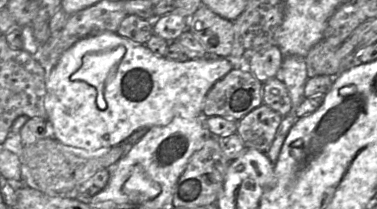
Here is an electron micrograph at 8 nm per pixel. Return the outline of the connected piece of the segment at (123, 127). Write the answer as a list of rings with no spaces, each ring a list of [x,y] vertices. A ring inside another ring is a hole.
[[[116,32],[83,38],[66,50],[48,70],[44,105],[49,134],[63,144],[65,150],[79,157],[103,155],[139,129],[165,126],[175,117],[203,117],[208,91],[232,68],[230,61],[220,56],[206,56],[186,62],[174,61],[158,56],[145,44],[121,37]],[[97,93],[102,93],[104,97],[105,110],[97,107]]]

